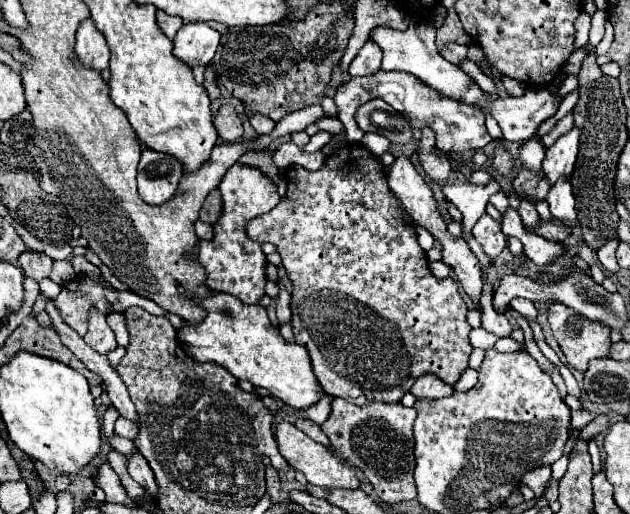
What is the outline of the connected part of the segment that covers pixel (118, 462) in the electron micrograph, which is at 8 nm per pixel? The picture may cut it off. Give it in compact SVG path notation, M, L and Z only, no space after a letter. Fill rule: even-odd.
M111 451L111 453L107 455L107 459L109 459L111 467L115 469L115 473L119 475L123 487L127 489L127 495L131 497L131 487L133 487L135 481L131 479L131 475L129 475L129 471L127 471L127 457L125 457L125 455L119 455L117 451Z

